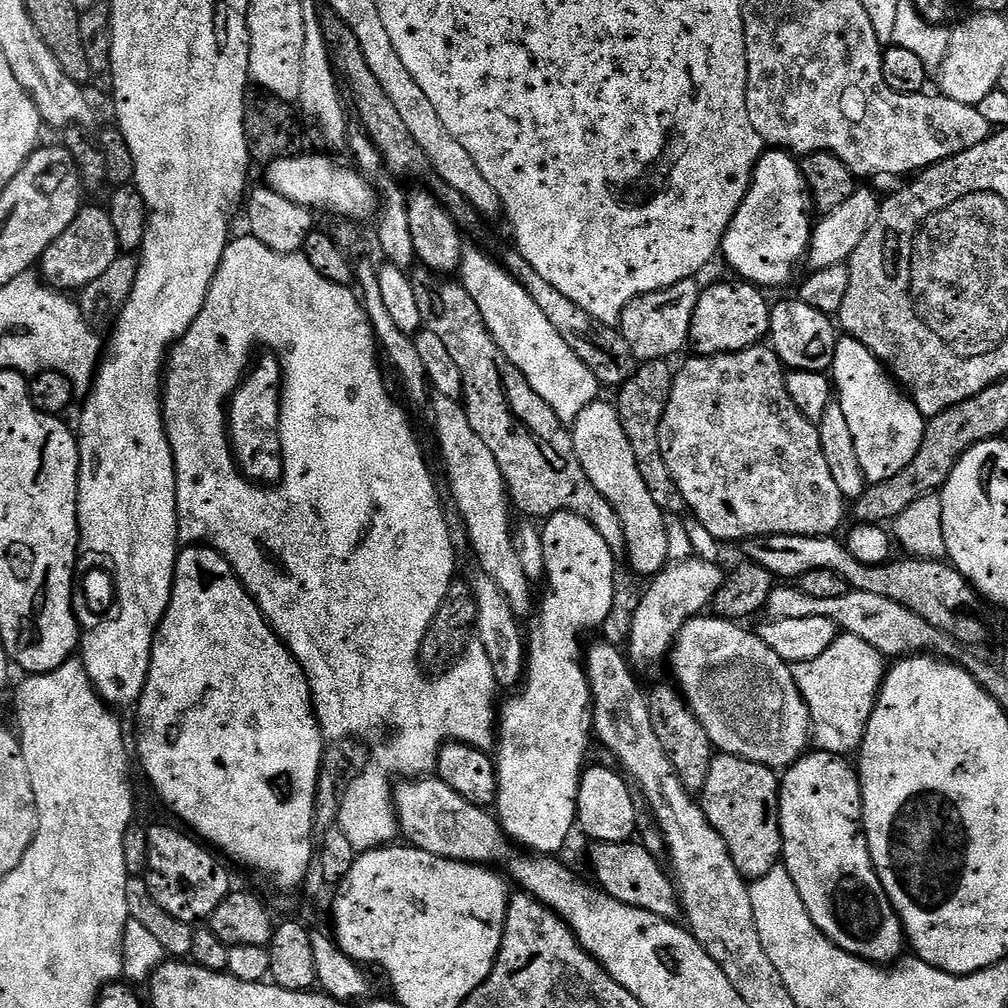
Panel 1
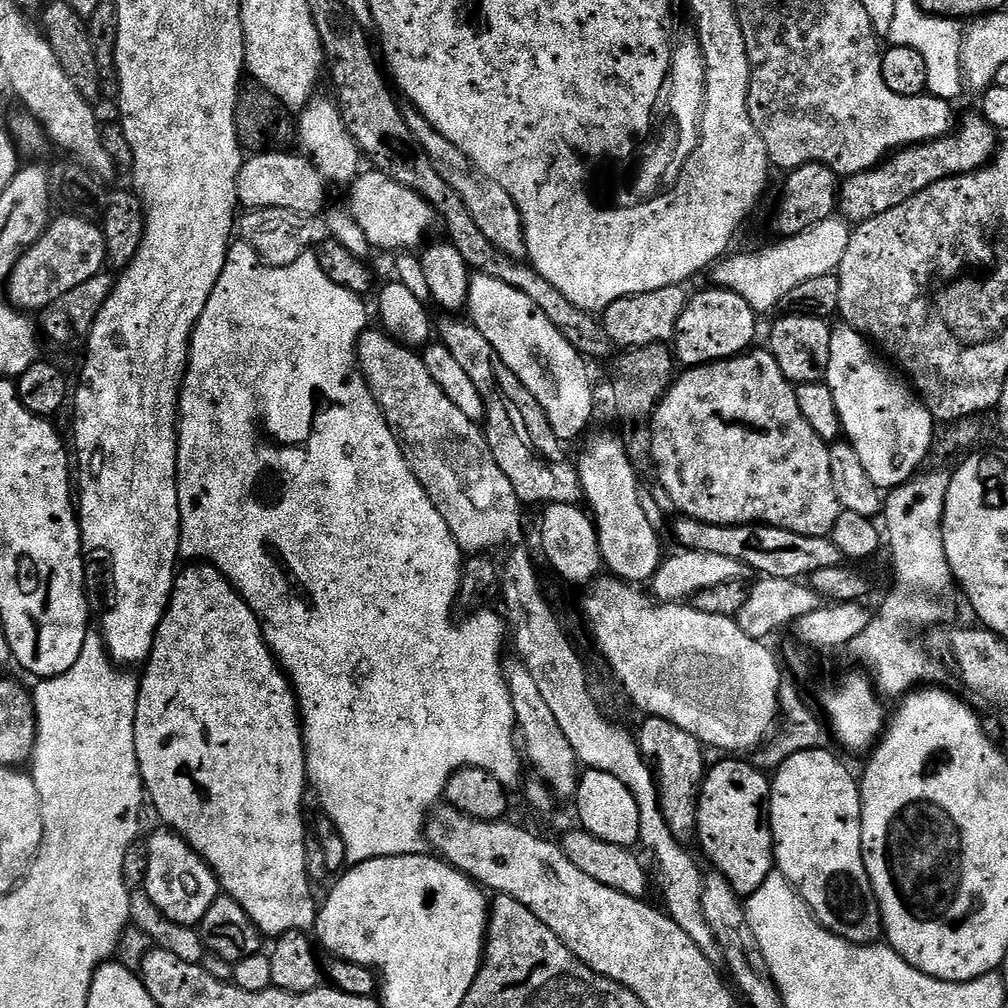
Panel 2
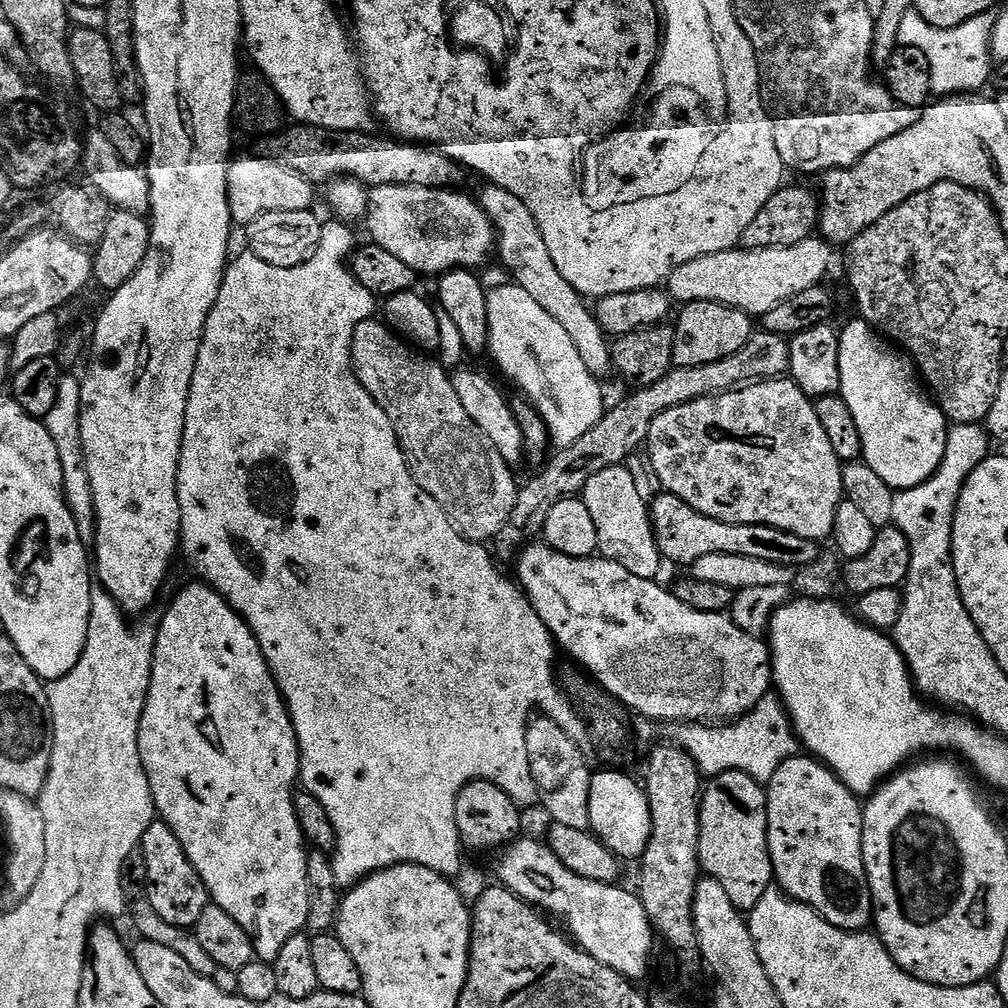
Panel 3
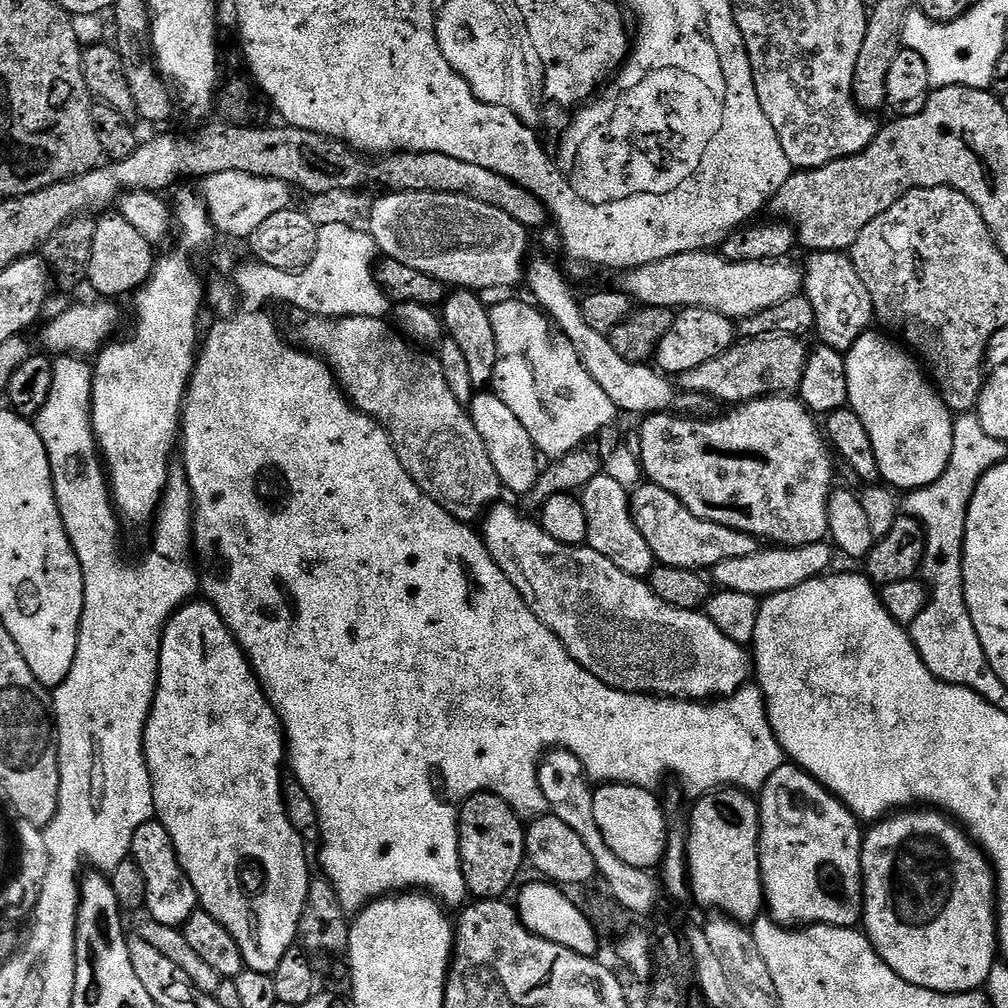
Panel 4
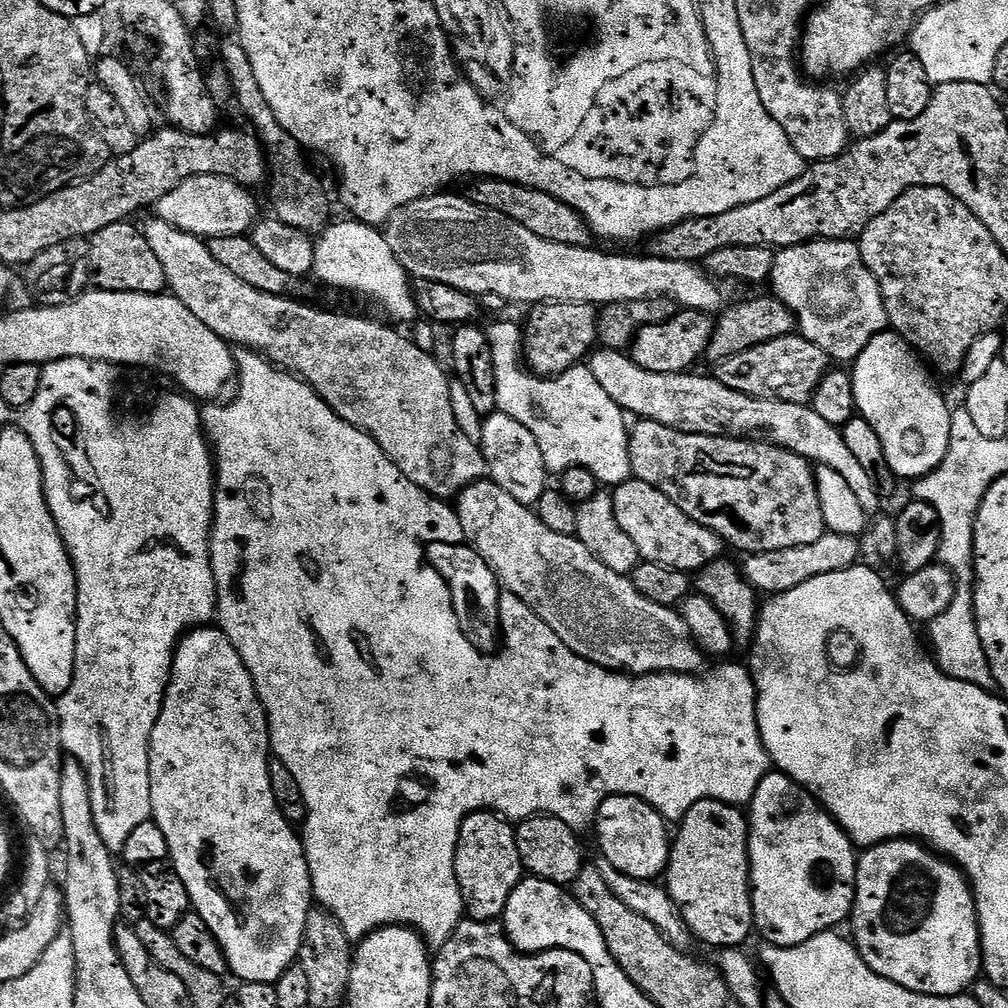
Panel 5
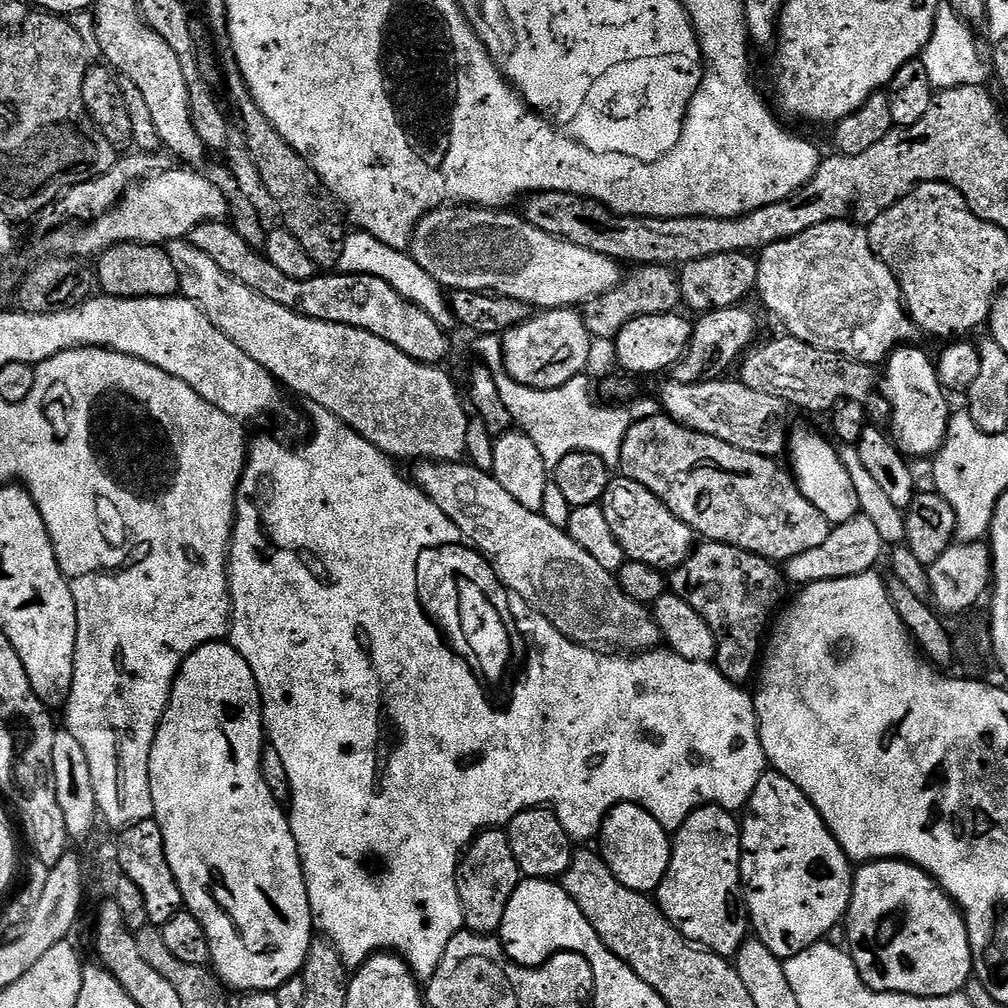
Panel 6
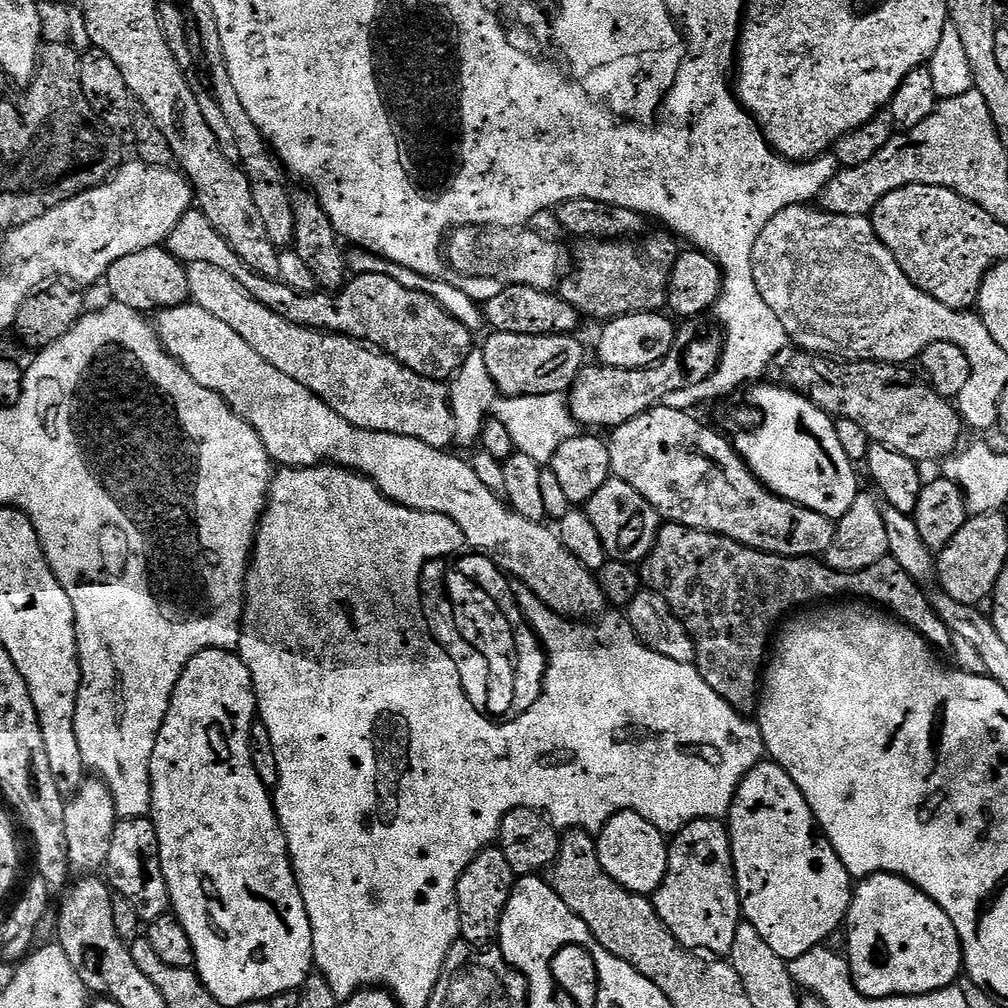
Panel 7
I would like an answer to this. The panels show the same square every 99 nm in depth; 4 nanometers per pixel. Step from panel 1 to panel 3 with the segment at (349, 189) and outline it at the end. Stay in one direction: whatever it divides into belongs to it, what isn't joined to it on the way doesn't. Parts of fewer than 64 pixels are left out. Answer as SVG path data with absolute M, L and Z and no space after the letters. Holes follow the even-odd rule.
M248 156L245 160L236 158L228 165L228 205L237 225L252 224L262 214L286 210L306 212L313 207L314 185L305 176L273 160L256 156ZM399 184L398 186L382 186L381 188L371 189L370 192L370 225L372 224L372 236L370 236L371 243L377 244L378 246L382 246L382 250L390 250L390 254L394 254L394 258L398 258L402 262L406 262L406 266L410 266L413 270L413 273L420 274L420 272L436 272L435 274L443 274L445 272L453 272L456 268L466 268L469 270L480 270L480 267L483 266L484 263L487 262L488 259L493 259L494 253L498 248L498 237L496 235L496 228L490 222L490 218L488 215L480 209L479 203L475 199L472 200L468 196L463 196L460 193L460 190L445 190L443 188L427 188L426 186L402 186Z

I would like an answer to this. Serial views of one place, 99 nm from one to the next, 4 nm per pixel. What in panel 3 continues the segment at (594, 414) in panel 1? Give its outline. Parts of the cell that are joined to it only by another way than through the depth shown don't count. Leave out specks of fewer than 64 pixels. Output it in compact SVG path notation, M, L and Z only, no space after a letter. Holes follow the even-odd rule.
M628 467L607 468L594 474L594 478L586 482L582 499L586 510L590 510L590 518L594 518L594 530L598 530L599 555L618 562L618 566L630 570L630 574L638 574L638 578L656 580L662 565L660 548L652 533L649 505L642 494L638 494L638 486L634 486Z

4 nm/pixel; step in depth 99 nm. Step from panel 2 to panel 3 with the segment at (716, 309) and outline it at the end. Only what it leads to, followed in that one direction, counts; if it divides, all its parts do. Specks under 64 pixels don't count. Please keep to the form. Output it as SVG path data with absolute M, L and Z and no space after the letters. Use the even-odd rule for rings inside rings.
M694 302L685 304L679 309L680 317L674 320L676 333L674 334L674 352L672 362L675 367L706 366L706 362L718 362L718 358L730 358L730 354L738 354L742 346L752 336L754 331L753 317L746 315L742 310L722 306L718 302Z

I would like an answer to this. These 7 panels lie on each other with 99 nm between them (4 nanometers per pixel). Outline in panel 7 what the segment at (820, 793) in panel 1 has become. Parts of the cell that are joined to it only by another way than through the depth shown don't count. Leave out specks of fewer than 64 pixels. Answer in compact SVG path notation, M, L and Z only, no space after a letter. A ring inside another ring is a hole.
M772 759L761 760L742 778L726 823L743 919L752 924L758 934L762 934L770 950L774 950L774 954L783 960L797 960L811 948L821 947L827 941L824 939L834 935L836 927L847 921L854 881L846 866L842 866L842 858L838 858L834 846L830 846L823 832L818 830L802 790L794 786L794 778L790 778L790 774L786 774L786 770Z

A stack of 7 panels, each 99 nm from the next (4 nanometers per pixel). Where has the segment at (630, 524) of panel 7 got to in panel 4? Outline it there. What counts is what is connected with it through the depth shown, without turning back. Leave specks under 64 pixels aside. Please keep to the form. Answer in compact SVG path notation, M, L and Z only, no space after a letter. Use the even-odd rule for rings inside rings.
M651 482L641 483L631 493L630 499L634 526L638 526L638 534L646 538L646 546L650 546L653 557L661 564L711 570L723 560L746 558L758 551L756 537L698 518L678 497L662 486Z

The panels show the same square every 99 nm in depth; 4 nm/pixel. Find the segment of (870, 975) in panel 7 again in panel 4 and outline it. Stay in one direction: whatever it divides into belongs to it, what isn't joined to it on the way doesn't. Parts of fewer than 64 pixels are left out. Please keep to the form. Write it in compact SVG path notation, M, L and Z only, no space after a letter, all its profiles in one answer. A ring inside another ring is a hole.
M900 810L889 814L883 820L873 823L863 833L860 846L860 864L864 867L864 915L862 928L874 950L906 982L919 988L935 992L975 992L983 989L990 978L990 970L998 962L998 937L996 934L996 877L987 856L972 843L972 837L964 831L955 819L939 810Z

